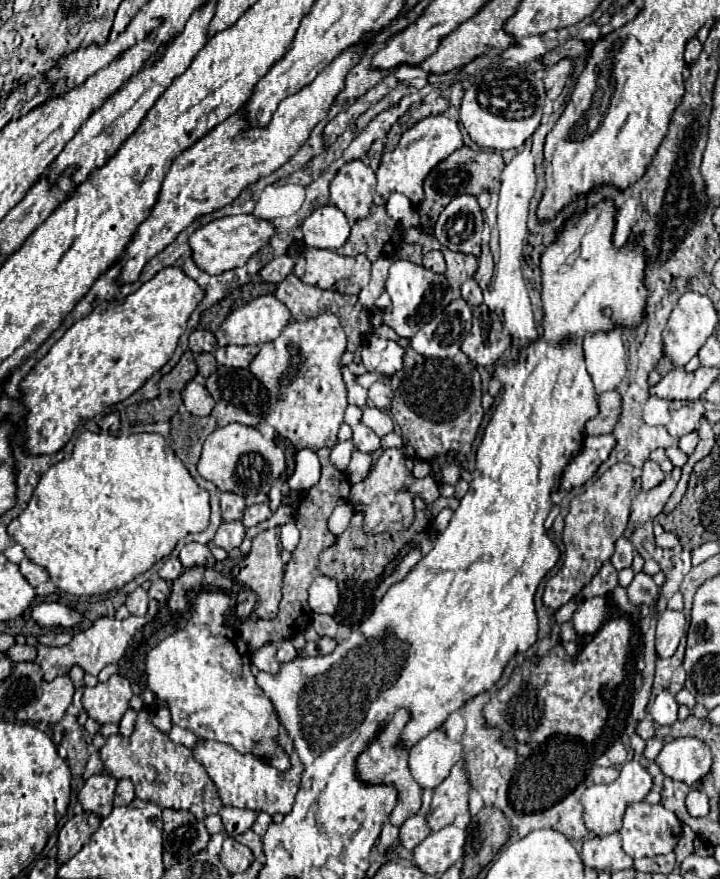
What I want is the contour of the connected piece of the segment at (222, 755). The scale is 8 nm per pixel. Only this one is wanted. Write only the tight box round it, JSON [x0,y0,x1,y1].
[193,727,303,815]

